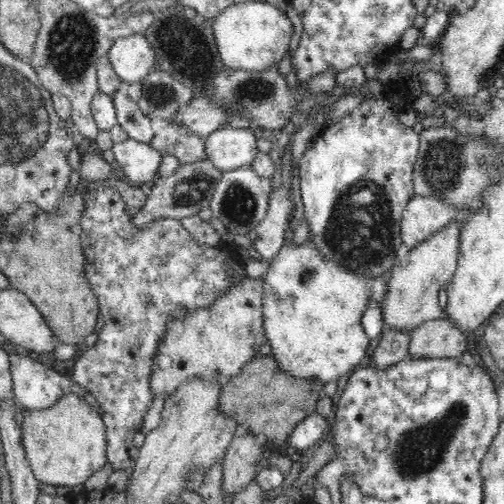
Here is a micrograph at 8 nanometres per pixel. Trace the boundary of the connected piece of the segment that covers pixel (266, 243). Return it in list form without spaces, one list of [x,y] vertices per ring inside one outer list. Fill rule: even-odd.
[[[281,182],[280,187],[273,188],[270,196],[270,208],[266,218],[255,228],[257,237],[254,241],[255,249],[260,252],[262,259],[272,264],[274,258],[284,246],[286,229],[289,227],[290,216],[294,212],[294,202],[289,199],[290,193]]]

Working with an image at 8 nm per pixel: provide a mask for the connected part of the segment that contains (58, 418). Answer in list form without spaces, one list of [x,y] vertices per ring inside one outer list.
[[[65,394],[56,404],[42,410],[23,411],[20,414],[20,425],[27,462],[41,484],[54,487],[75,487],[78,490],[107,463],[106,425],[97,408],[88,405],[79,394]]]

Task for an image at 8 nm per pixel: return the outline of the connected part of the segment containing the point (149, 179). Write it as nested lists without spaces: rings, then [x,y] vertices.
[[[128,139],[113,143],[111,148],[116,162],[129,182],[135,185],[153,183],[162,162],[162,153],[150,146],[150,143]]]

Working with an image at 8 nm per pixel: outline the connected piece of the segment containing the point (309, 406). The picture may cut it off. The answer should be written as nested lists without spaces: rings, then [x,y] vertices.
[[[258,354],[223,385],[218,407],[226,417],[236,417],[239,426],[247,425],[248,433],[264,434],[266,440],[278,445],[291,435],[298,422],[315,412],[324,385],[318,379],[300,379],[284,373],[273,354]]]

